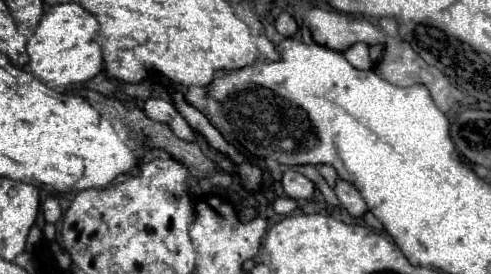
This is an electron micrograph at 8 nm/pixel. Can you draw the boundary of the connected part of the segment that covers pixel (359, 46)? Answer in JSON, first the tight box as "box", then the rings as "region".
{"box":[344,43,372,71],"region":[[[356,43],[350,49],[344,51],[344,57],[348,59],[348,63],[360,71],[368,71],[372,69],[372,61],[368,57],[368,45],[366,43]]]}

